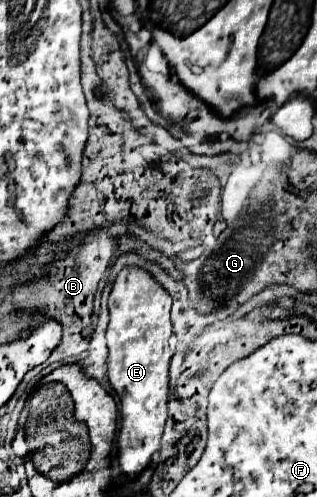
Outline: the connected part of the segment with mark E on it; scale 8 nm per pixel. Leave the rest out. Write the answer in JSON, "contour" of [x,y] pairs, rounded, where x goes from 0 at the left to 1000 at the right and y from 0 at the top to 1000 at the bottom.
{"contour":[[[404,535],[372,551],[341,616],[341,765],[385,813],[372,934],[385,958],[423,966],[473,938],[479,918],[505,905],[517,853],[530,841],[530,740],[536,720],[549,716],[536,700],[543,596],[461,543]]]}

